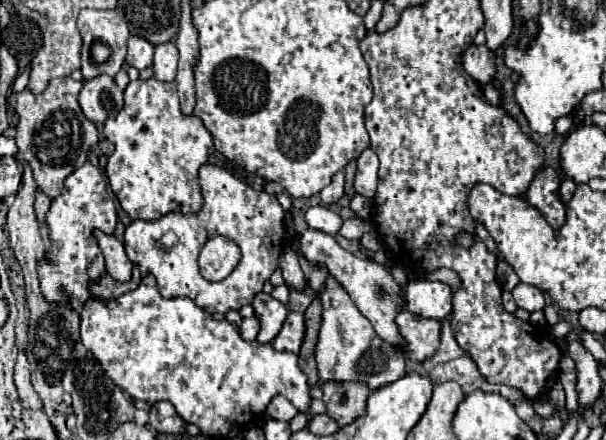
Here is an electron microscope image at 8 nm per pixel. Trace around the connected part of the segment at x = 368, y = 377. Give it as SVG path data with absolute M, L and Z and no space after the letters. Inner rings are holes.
M328 278L326 290L320 296L324 304L322 312L322 326L320 326L320 338L316 344L316 366L320 380L362 380L366 382L372 390L386 386L406 374L406 362L402 356L402 350L396 348L394 344L382 340L372 324L362 316L362 312L356 308L352 298L344 292L344 288L334 280Z

